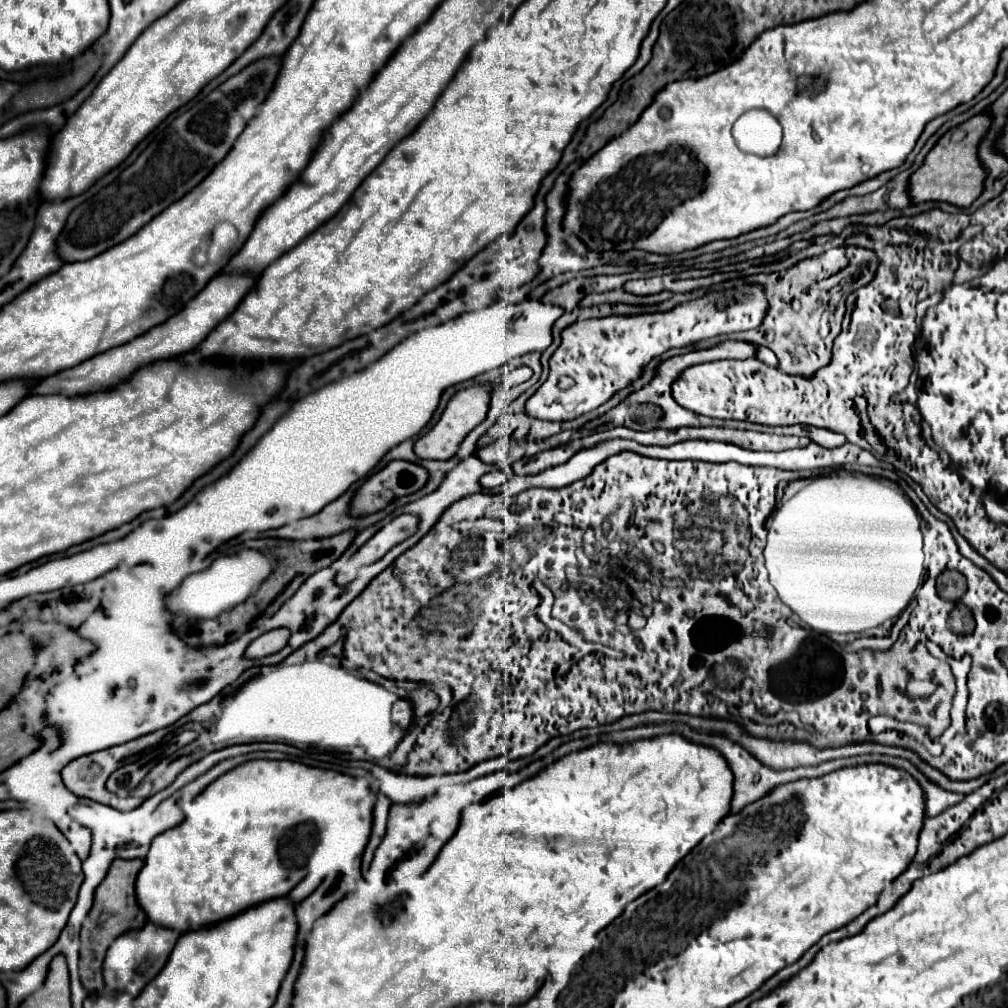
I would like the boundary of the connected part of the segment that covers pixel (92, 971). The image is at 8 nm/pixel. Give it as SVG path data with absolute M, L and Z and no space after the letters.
M115 858L111 862L111 868L105 876L105 880L99 884L95 890L95 900L93 906L83 922L81 928L81 960L79 960L79 970L81 970L81 982L87 988L87 992L101 992L105 988L103 984L103 958L111 942L127 932L129 928L141 928L147 922L147 914L141 910L137 904L137 894L135 894L135 878L143 866L143 860L121 860Z

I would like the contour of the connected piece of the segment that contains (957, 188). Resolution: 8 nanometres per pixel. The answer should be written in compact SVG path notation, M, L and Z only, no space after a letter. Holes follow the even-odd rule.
M979 114L971 120L963 122L961 126L949 130L925 156L925 162L911 174L909 178L909 196L913 204L921 202L947 202L957 208L969 208L975 198L981 194L985 172L977 158L977 144L989 126L989 116ZM953 132L961 136L955 138Z

